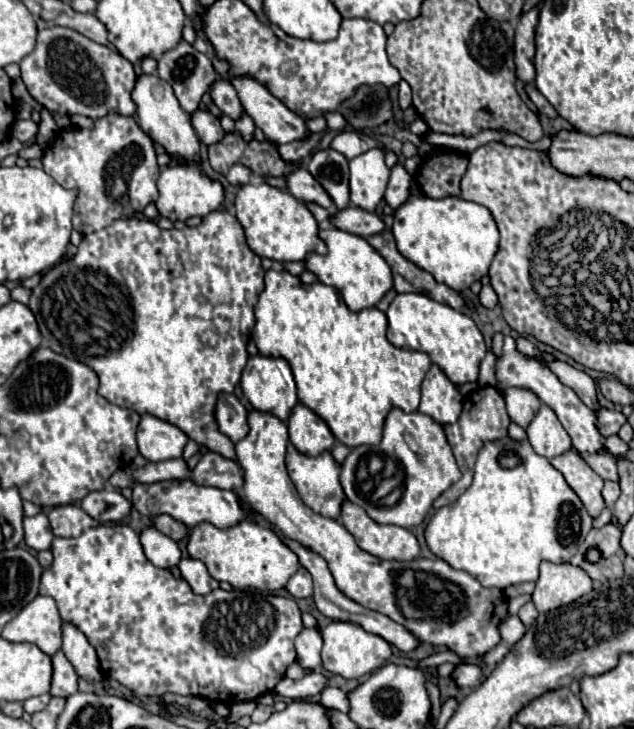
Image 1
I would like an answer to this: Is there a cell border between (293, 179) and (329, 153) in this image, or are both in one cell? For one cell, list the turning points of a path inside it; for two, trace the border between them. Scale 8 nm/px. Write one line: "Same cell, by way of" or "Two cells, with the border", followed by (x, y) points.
Two cells, with the border (307, 168), (308, 172), (328, 192), (330, 198), (334, 201), (335, 209)

